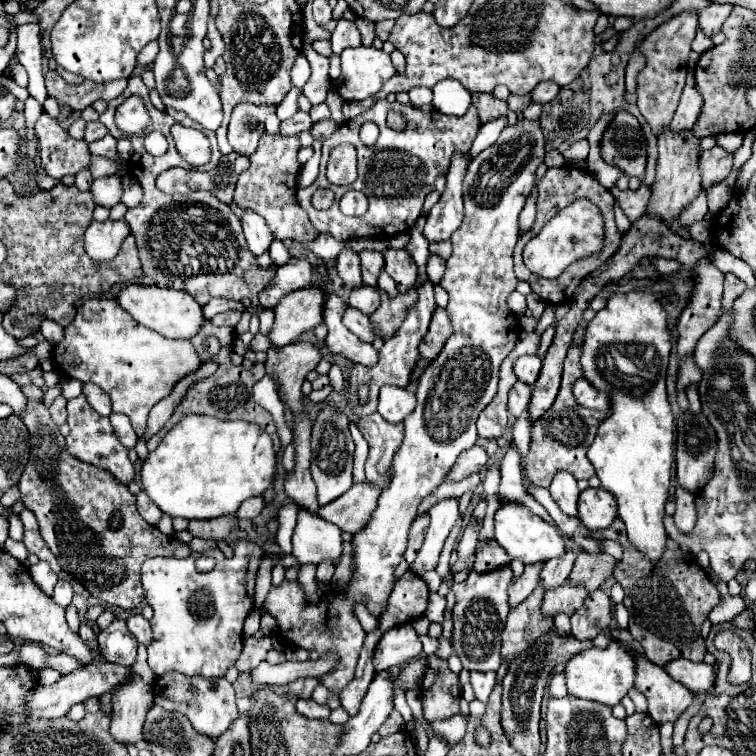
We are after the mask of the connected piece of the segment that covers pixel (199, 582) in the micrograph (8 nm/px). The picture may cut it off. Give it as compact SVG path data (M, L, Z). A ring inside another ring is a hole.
M244 540L246 556L226 558L218 548L206 554L216 558L216 568L210 572L198 572L194 562L200 554L196 552L184 560L152 558L142 564L144 596L154 610L150 620L154 640L148 646L148 664L156 676L176 670L186 676L222 678L242 652L242 628L246 616L254 610L256 574L266 552L256 542Z

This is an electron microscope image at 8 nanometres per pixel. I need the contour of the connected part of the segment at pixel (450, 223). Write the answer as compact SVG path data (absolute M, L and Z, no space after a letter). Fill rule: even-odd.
M468 154L452 158L452 170L446 176L446 190L440 196L438 204L428 212L424 238L428 242L446 242L450 240L452 232L460 226L464 216L462 208L462 180L468 168Z

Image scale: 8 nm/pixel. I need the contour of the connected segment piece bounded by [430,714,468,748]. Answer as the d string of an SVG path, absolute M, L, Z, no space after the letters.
M456 714L456 716L452 716L452 718L448 718L448 720L434 720L434 722L430 722L430 728L432 728L432 732L436 734L436 736L440 736L440 738L444 738L446 740L446 744L452 748L458 740L462 740L462 736L466 734L466 716L462 716L462 714Z

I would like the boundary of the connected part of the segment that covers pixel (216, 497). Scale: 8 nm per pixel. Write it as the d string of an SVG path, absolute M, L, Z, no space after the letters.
M186 416L142 464L142 488L170 516L212 520L234 514L248 498L264 496L276 480L276 462L272 438L258 424Z

